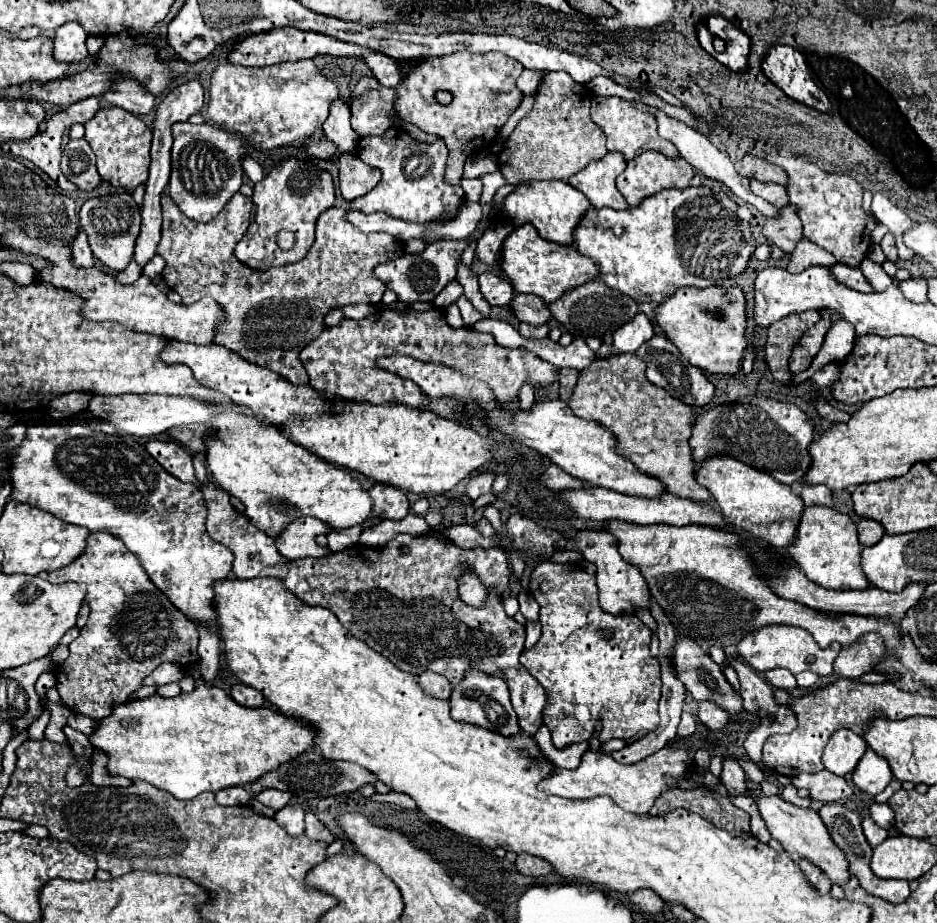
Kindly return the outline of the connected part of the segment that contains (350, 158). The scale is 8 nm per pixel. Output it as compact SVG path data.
M345 152L339 158L339 190L345 200L359 198L373 190L381 180L381 172L377 168L367 166L359 160L357 154Z

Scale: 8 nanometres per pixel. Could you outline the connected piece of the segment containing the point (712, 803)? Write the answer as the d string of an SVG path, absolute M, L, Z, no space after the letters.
M671 788L663 792L653 804L649 814L667 814L675 808L687 808L701 818L713 822L717 828L725 828L733 836L751 836L749 814L729 802L729 798L715 794L707 788Z

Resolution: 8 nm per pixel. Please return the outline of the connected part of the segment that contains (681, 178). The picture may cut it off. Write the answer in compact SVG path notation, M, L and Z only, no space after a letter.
M647 150L647 152L643 152L637 158L627 162L625 172L617 178L617 188L625 196L629 206L637 206L643 198L647 198L647 196L651 196L655 192L661 192L665 188L687 188L691 184L693 176L695 176L693 166L689 162L685 162L681 156L667 158L661 152Z

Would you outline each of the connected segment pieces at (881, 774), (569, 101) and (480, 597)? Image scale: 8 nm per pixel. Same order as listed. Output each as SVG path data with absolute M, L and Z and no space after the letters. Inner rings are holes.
M867 748L863 758L859 760L859 764L853 770L853 784L861 792L869 796L877 796L879 792L883 792L889 786L891 780L893 780L893 772L887 760L883 760L871 748Z
M547 72L535 90L533 108L519 120L507 138L497 164L505 180L515 186L527 180L565 180L581 172L589 162L607 154L603 130L589 118L591 92L567 72Z
M465 574L461 578L459 592L461 592L461 598L467 604L473 604L473 606L481 606L485 602L485 596L487 596L487 588L479 584L479 580L475 578L475 574Z

